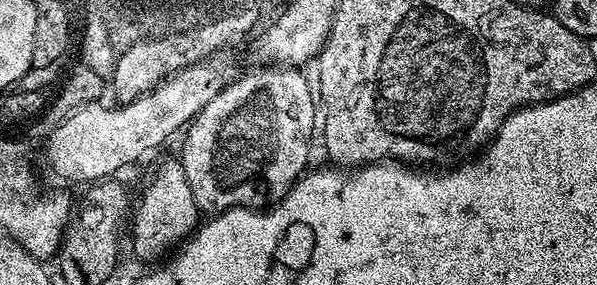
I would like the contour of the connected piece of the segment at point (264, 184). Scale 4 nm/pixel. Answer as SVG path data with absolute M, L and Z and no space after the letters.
M267 66L257 69L241 78L238 82L230 81L226 86L216 94L212 100L204 106L197 115L193 117L193 121L189 123L184 131L185 151L179 154L181 167L187 172L187 184L191 184L191 196L195 196L195 204L198 211L204 212L206 215L222 214L224 210L234 210L237 206L246 206L249 210L259 210L268 207L270 204L282 202L287 196L290 186L297 181L298 177L306 173L307 167L310 165L309 145L311 144L311 136L315 128L315 116L319 113L318 103L315 101L315 90L307 79L301 75L300 69L291 66Z

